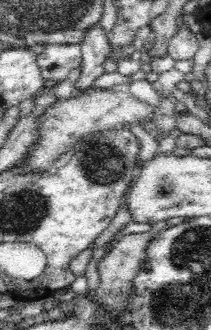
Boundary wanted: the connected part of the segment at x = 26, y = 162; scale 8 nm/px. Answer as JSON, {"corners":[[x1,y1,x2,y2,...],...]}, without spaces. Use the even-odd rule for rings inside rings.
{"corners":[[87,87,78,97,59,98,44,109,38,119,38,133,34,143,30,145,25,156,17,161,23,173,44,173,62,154,72,150,84,137,90,133,100,133,108,129,125,129,126,125,142,125,146,119,152,121,158,106,148,106,127,91,126,87,112,87,102,90]]}

